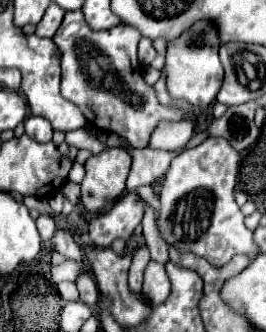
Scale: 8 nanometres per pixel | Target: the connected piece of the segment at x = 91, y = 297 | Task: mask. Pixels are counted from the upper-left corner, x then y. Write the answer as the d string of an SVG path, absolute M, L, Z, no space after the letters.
M89 275L79 277L77 287L79 287L79 293L81 293L81 301L89 307L95 307L97 301L99 301L99 287L93 281L93 277L89 277Z

